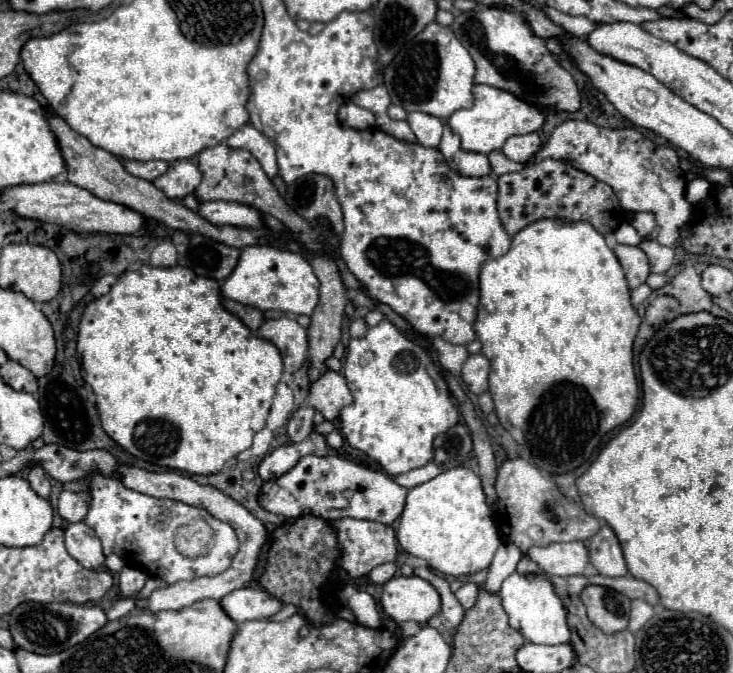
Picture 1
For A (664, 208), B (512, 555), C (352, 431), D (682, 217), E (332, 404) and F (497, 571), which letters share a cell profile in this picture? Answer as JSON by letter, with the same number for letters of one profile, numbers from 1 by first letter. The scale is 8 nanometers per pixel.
{"A":1,"B":2,"C":3,"D":1,"E":4,"F":2}

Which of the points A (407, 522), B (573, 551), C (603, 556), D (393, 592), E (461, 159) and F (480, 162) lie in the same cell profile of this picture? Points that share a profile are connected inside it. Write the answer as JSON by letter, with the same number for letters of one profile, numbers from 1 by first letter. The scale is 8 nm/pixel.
{"A":1,"B":2,"C":3,"D":4,"E":5,"F":5}

